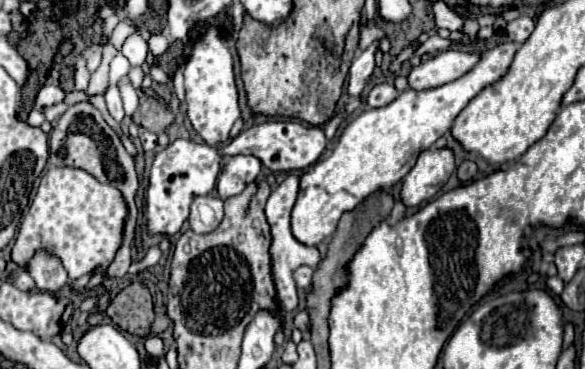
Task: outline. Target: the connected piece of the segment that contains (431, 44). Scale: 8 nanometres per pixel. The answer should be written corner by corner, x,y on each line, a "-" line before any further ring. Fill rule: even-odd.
431,34
430,37
420,45
420,48
418,48
418,50
414,53
414,56
422,56
426,53
433,55
438,51
448,49
453,43
462,44
463,42
453,42
442,38
437,34

